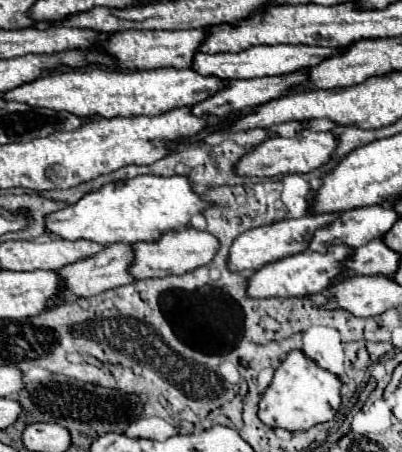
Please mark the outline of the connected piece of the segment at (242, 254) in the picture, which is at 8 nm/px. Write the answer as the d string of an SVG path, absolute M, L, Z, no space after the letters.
M306 215L306 217L300 217L300 219L286 219L286 221L276 221L272 225L266 225L266 227L256 227L256 229L250 229L248 233L242 233L236 237L236 241L232 243L230 247L230 253L228 253L228 269L232 273L252 273L252 269L258 269L260 265L268 263L268 261L276 261L280 257L286 257L286 255L292 255L292 253L300 253L308 247L308 237L312 237L312 233L318 229L318 227L324 227L328 225L328 221L334 221L338 215Z

